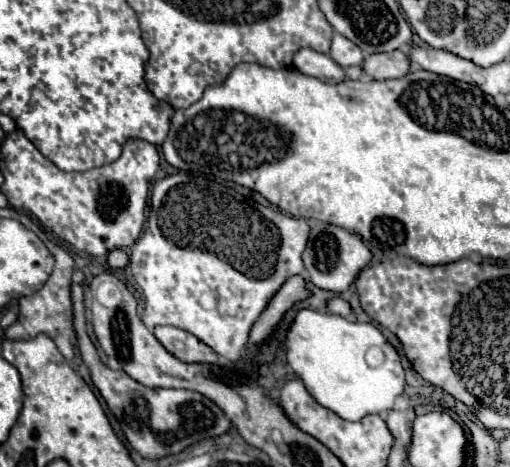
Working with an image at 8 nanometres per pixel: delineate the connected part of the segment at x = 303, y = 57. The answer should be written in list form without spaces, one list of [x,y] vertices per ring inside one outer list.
[[[300,48],[294,54],[294,68],[306,76],[320,78],[322,82],[342,82],[346,78],[342,66],[338,66],[330,56],[312,48]]]

